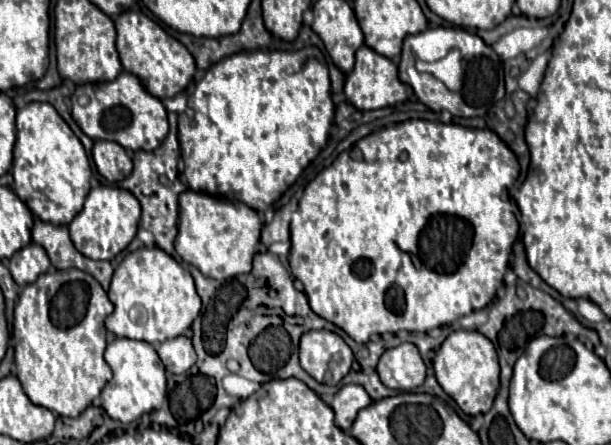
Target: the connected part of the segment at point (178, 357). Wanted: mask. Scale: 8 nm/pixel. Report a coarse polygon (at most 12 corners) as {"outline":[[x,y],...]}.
{"outline":[[185,336],[157,346],[171,374],[185,374],[197,360]]}

